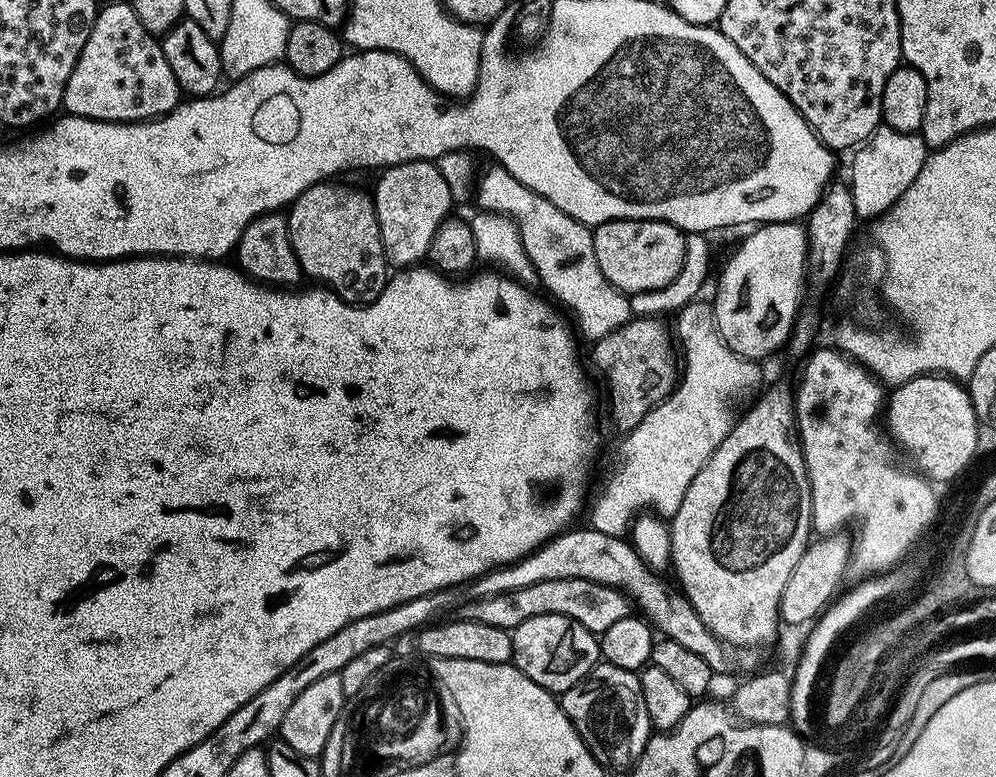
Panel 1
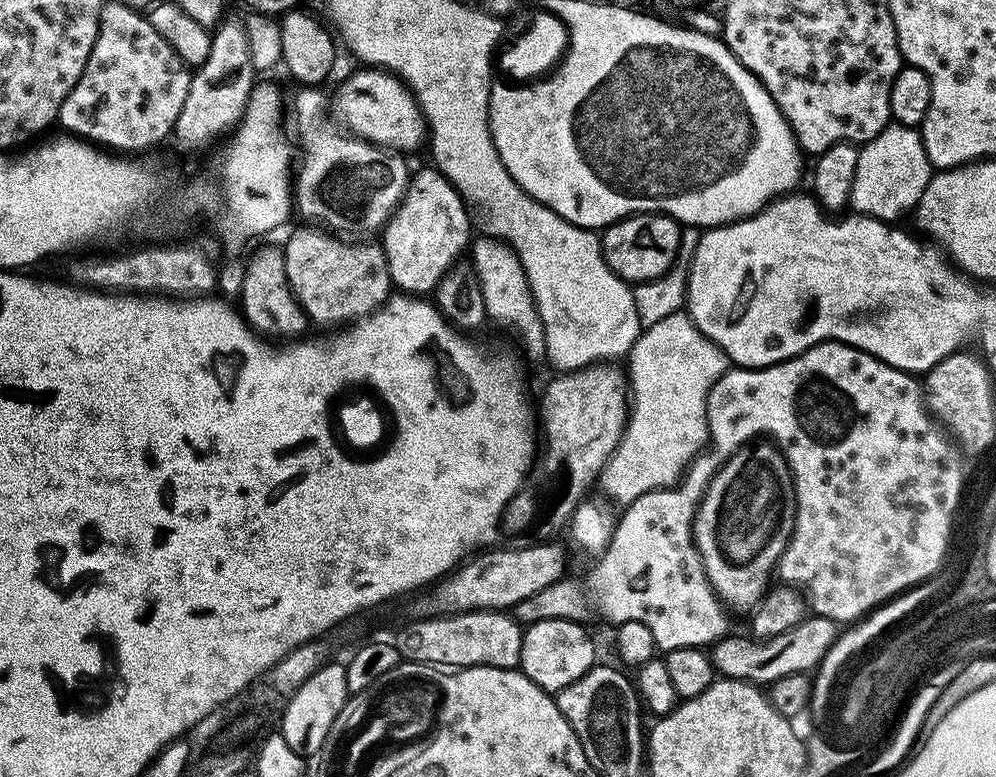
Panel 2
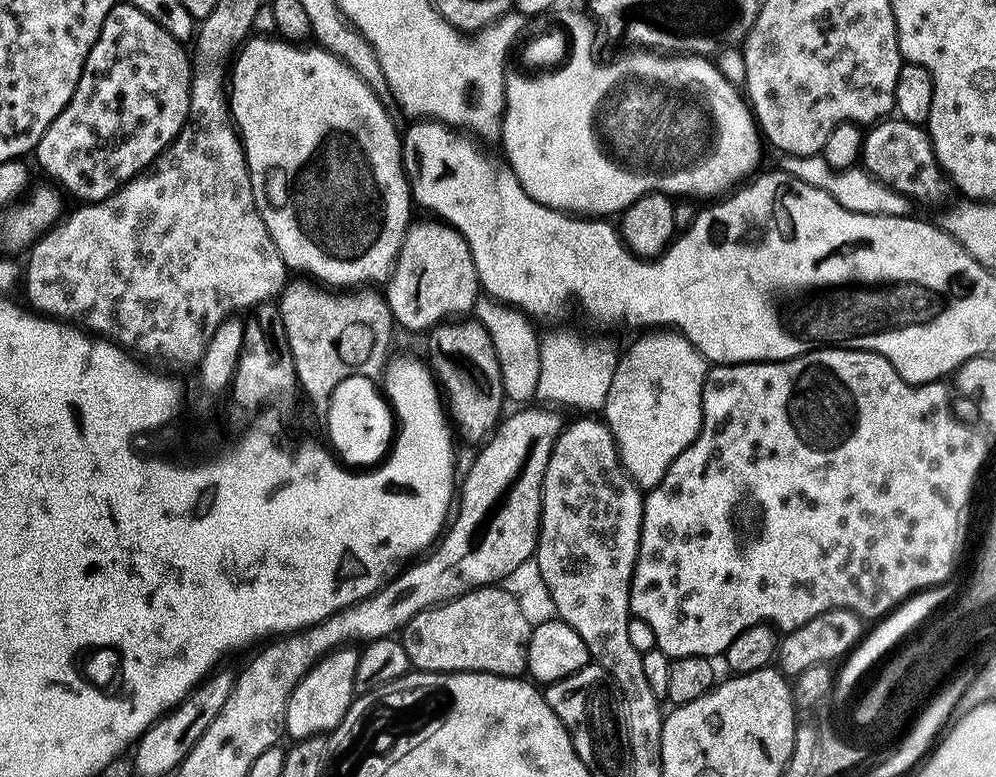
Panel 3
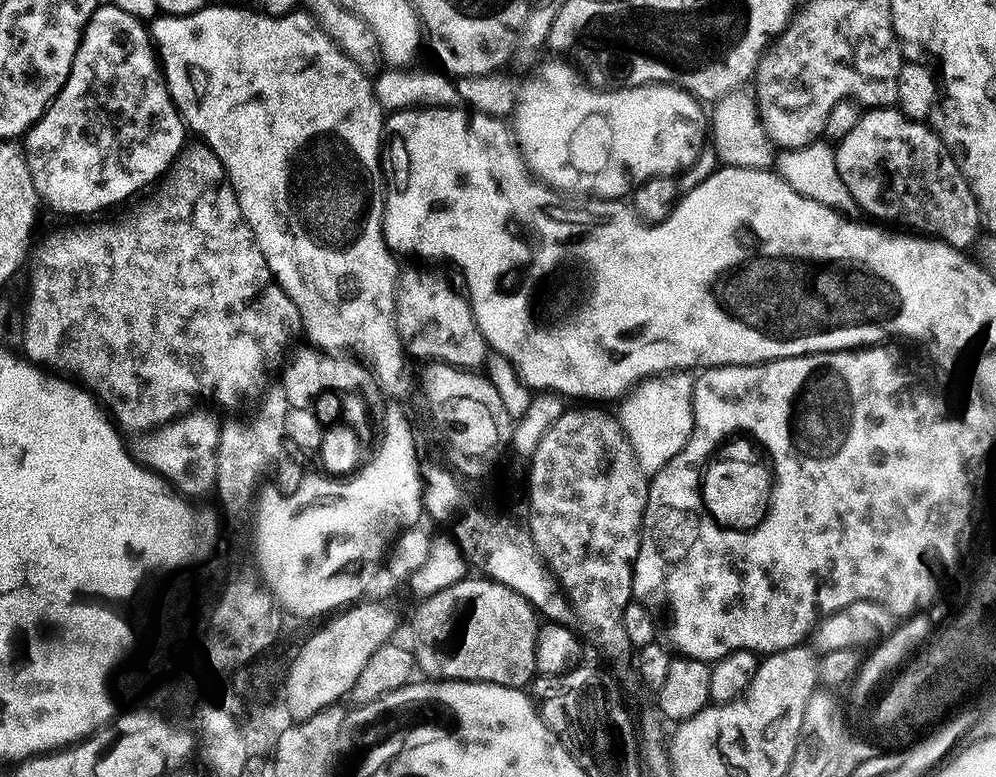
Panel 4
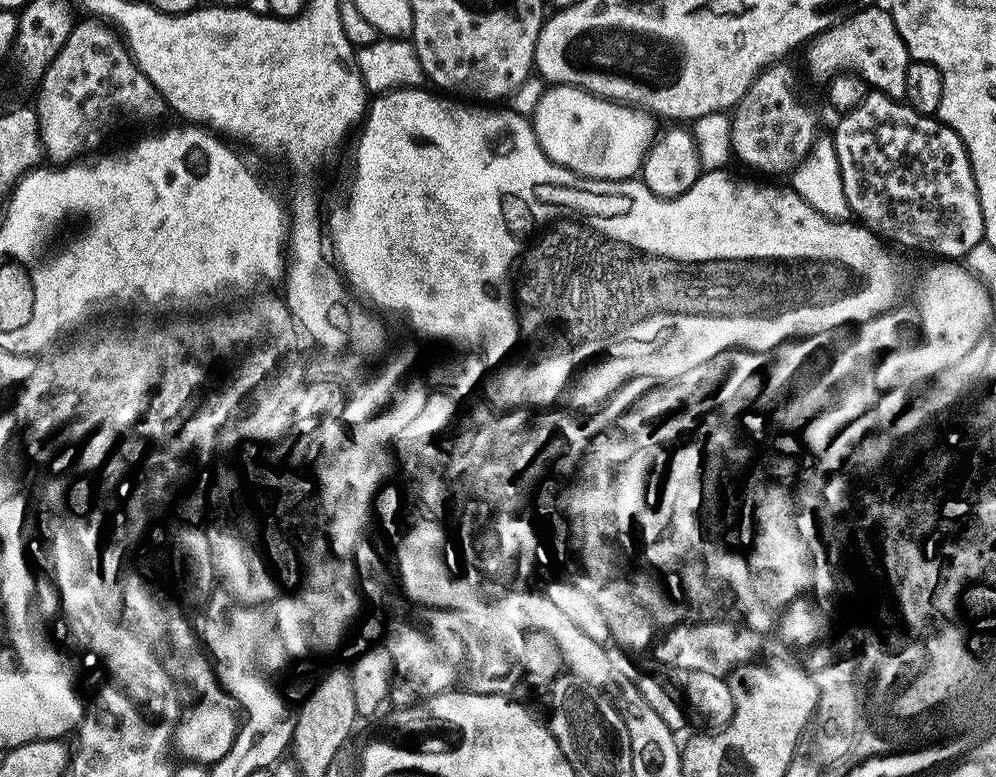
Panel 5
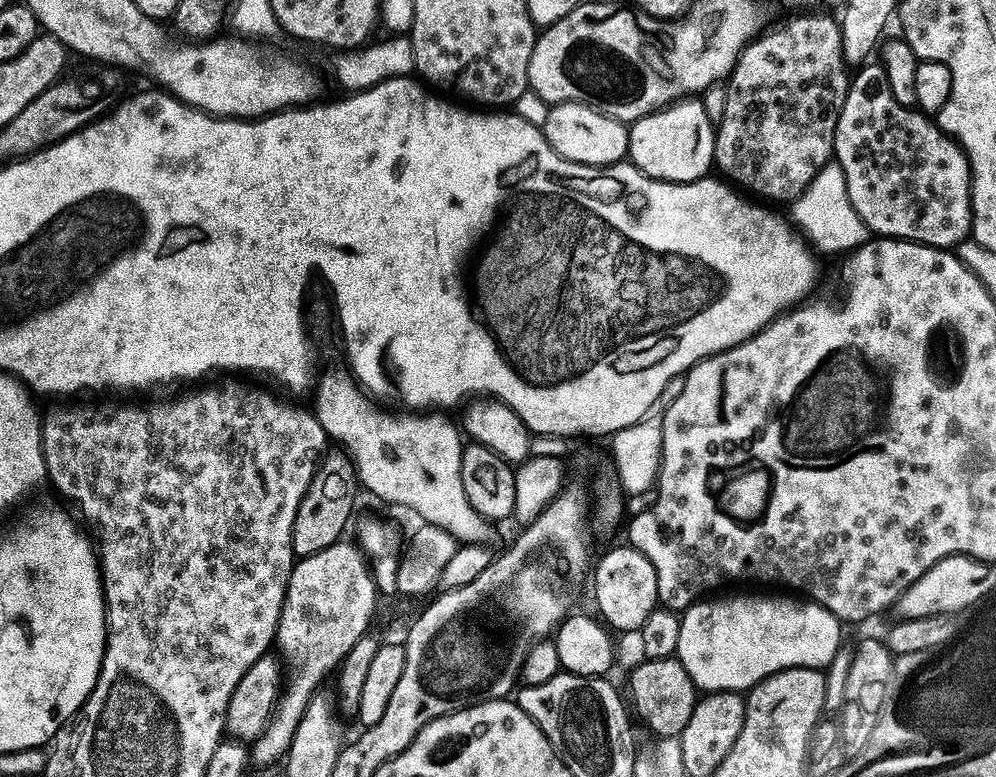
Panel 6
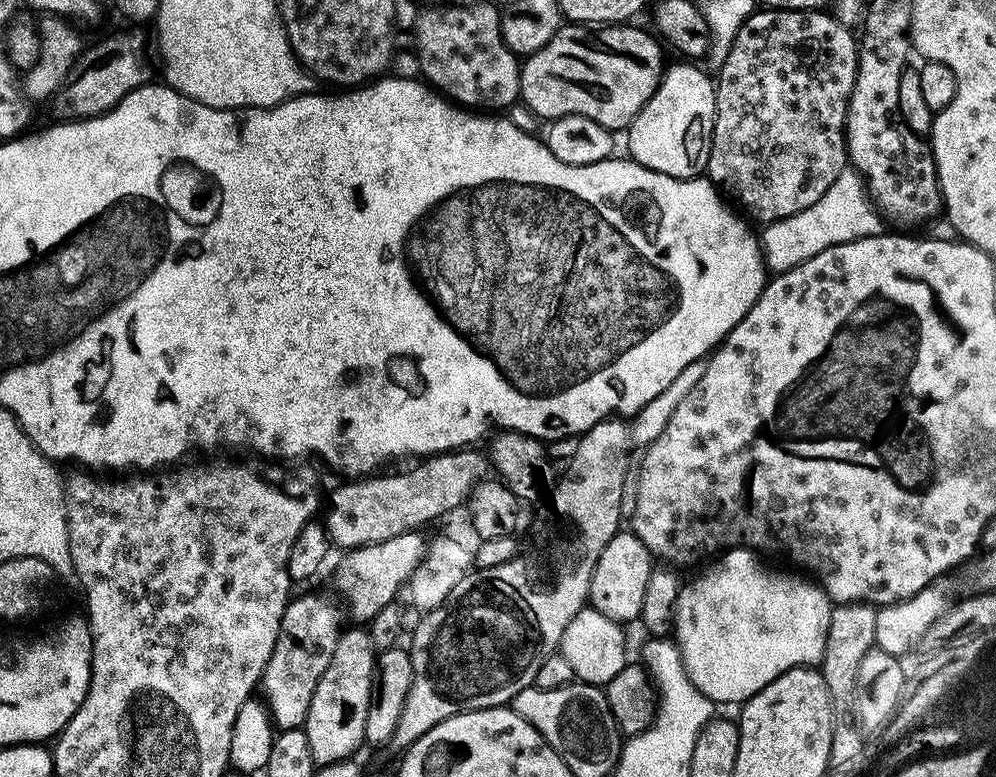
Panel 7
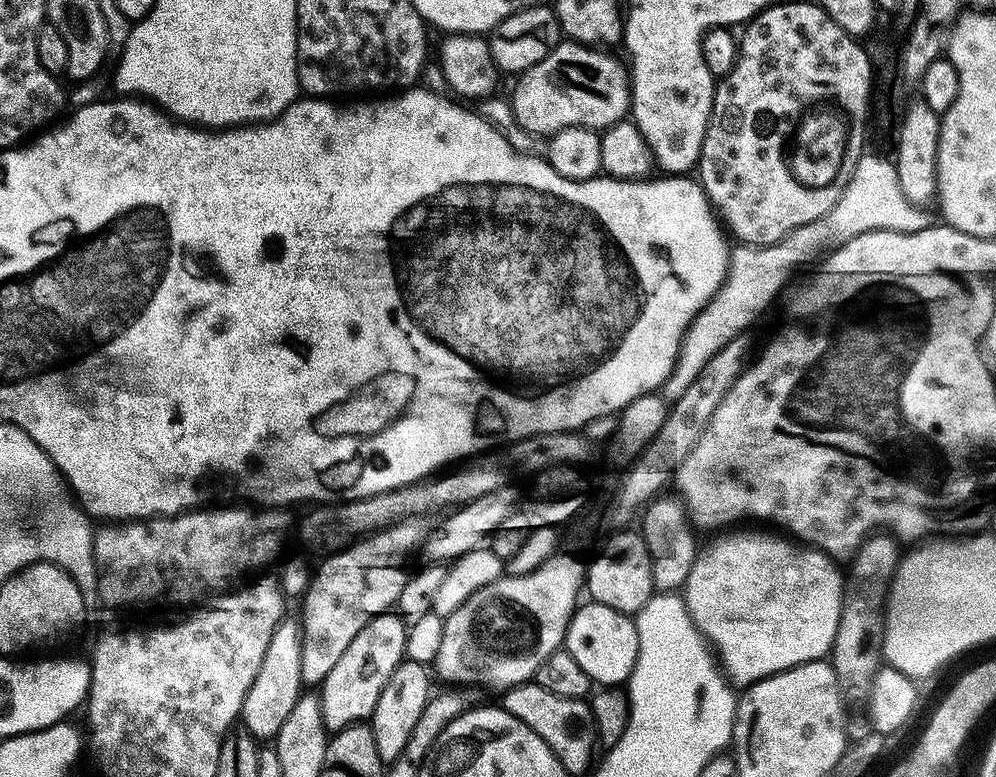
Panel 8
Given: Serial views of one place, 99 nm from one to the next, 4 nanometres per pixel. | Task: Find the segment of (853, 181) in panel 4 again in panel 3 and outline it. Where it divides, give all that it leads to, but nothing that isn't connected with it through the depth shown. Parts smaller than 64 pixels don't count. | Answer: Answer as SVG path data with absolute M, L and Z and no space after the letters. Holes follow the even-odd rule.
M899 118L881 120L865 135L862 168L878 183L894 189L917 205L940 204L947 198L950 189L950 181L940 169L927 131L921 125Z

